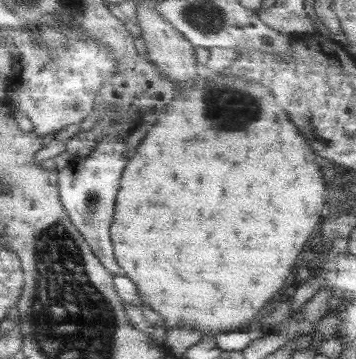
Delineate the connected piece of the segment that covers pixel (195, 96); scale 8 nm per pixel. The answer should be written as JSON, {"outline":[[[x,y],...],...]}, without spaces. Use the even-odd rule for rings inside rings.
{"outline":[[[229,69],[223,74],[212,74],[195,84],[180,87],[179,94],[167,104],[167,118],[161,118],[153,130],[149,130],[149,136],[139,146],[137,156],[133,156],[133,164],[129,164],[117,204],[117,216],[113,224],[113,240],[117,244],[116,258],[123,266],[124,276],[129,276],[139,284],[139,292],[143,296],[143,302],[151,307],[164,319],[167,328],[195,328],[207,336],[239,331],[241,326],[255,320],[261,310],[273,300],[287,284],[287,280],[293,276],[293,268],[297,266],[301,252],[313,238],[315,230],[321,226],[321,220],[325,218],[327,208],[327,180],[323,166],[317,160],[316,149],[311,148],[307,138],[299,132],[299,126],[291,122],[288,110],[277,106],[275,96],[265,88],[251,84],[245,78],[233,76]]]}

